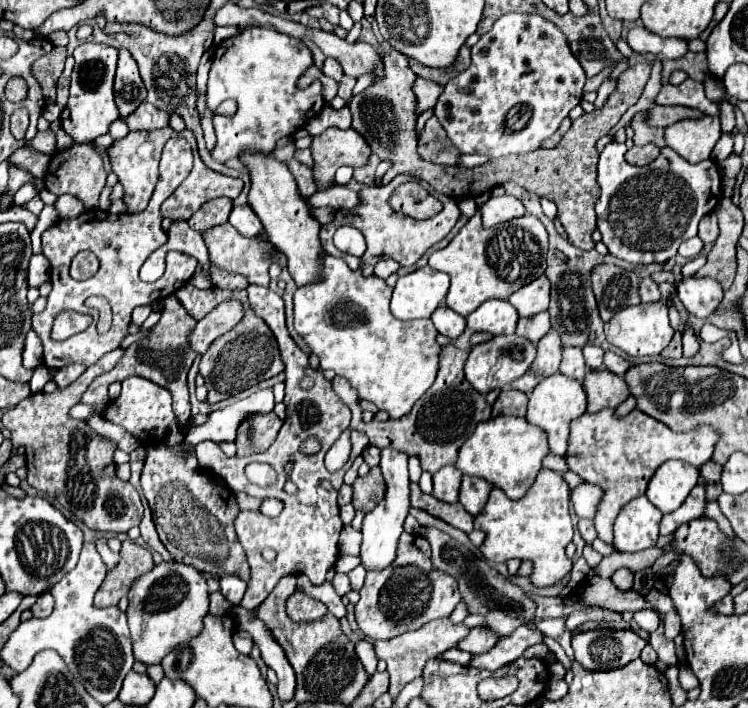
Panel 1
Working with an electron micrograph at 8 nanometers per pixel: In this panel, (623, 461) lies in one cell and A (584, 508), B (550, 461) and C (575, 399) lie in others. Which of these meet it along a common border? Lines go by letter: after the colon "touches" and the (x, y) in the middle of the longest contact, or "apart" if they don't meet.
A: touches (600, 499)
B: touches (567, 462)
C: touches (569, 431)

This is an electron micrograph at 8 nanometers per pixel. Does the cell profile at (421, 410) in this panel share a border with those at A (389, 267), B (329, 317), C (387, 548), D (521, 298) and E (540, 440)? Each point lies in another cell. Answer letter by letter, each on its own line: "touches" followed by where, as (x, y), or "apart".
A: apart
B: touches (426, 391)
C: touches (396, 450)
D: apart
E: touches (468, 438)

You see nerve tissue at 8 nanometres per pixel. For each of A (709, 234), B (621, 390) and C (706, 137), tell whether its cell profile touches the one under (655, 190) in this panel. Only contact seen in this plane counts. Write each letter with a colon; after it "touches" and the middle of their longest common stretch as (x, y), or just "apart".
A: touches (700, 220)
B: apart
C: touches (684, 158)

